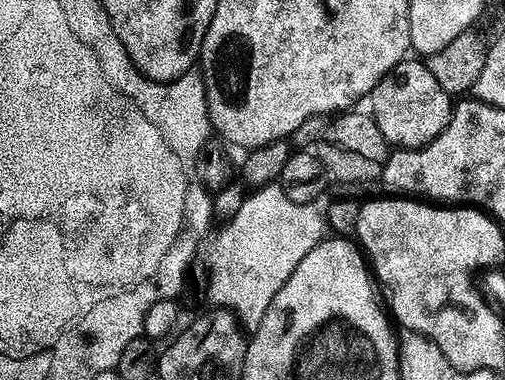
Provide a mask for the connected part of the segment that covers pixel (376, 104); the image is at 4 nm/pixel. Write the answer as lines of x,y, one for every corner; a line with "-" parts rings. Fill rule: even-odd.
407,59
396,63
396,67
388,75
384,75
384,79
380,79
380,83
376,83
376,87
370,92
368,98
369,112
372,114
376,127
380,127
380,135
384,135
386,144
399,149
423,149
428,143
432,143
432,139
436,139
436,135
440,135
444,131
444,127
448,127
450,122
450,114
452,112
452,97
444,91
444,87
440,87
440,83
436,83
429,64
422,59

